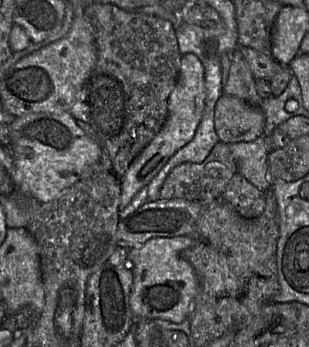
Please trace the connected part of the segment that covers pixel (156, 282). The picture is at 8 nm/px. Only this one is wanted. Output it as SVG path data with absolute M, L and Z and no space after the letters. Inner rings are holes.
M193 236L155 237L144 244L128 249L127 263L133 272L130 308L136 319L164 319L174 323L185 320L197 293L197 276L192 265L181 257L181 252L194 242Z

